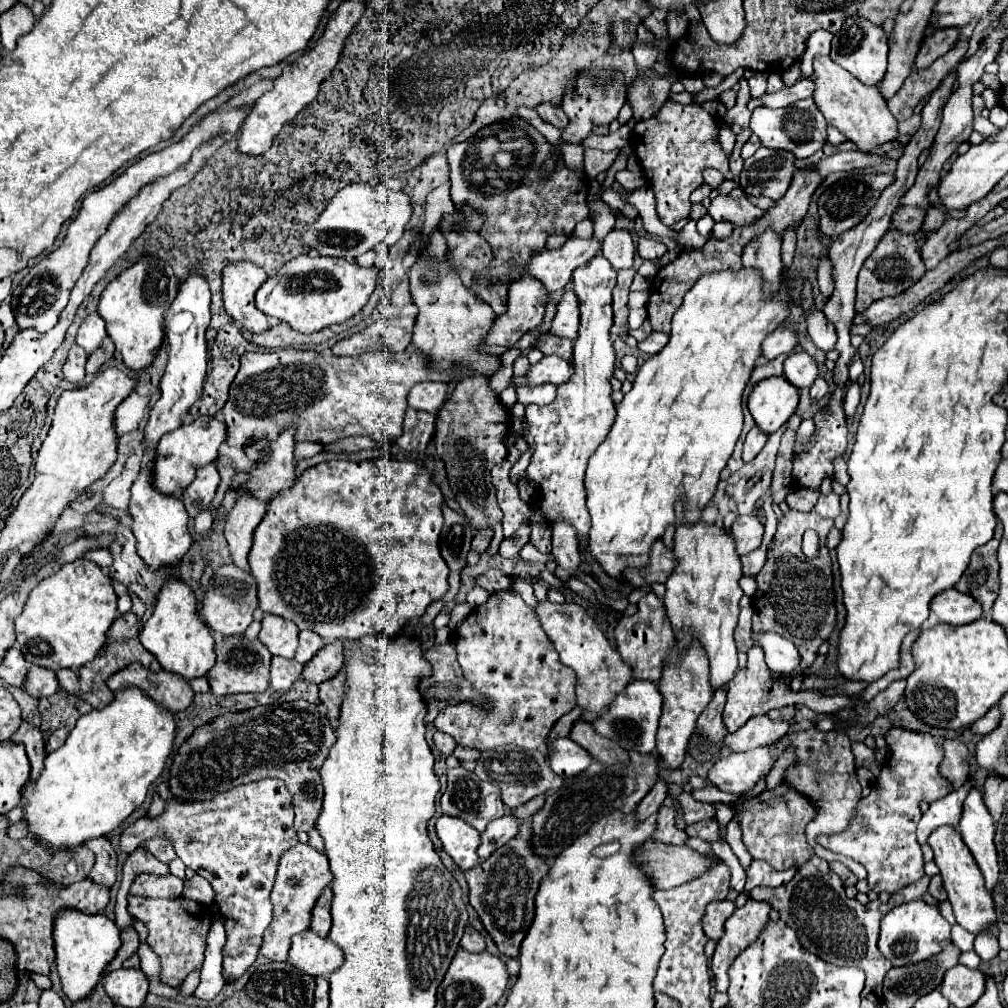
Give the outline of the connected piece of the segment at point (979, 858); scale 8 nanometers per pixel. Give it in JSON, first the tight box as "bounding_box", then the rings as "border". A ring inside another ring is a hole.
{"bounding_box":[959,790,999,892],"border":[[[971,790],[965,798],[959,834],[985,876],[985,888],[991,892],[999,878],[999,862],[993,844],[995,824],[987,806],[983,804],[983,796],[977,790]]]}

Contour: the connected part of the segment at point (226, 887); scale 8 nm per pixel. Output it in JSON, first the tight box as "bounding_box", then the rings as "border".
{"bounding_box":[121,778,297,982],"border":[[[265,778],[257,782],[249,782],[243,786],[235,786],[233,790],[221,792],[209,800],[181,800],[171,796],[165,802],[165,810],[159,816],[143,816],[137,822],[133,822],[129,828],[121,834],[121,848],[131,854],[141,842],[149,838],[167,838],[173,842],[175,854],[183,860],[185,866],[195,870],[195,874],[203,876],[215,890],[215,904],[219,906],[221,916],[225,918],[225,958],[223,958],[223,978],[227,982],[239,980],[247,968],[255,962],[259,954],[259,946],[263,940],[265,928],[271,924],[271,888],[279,864],[279,856],[283,850],[295,846],[297,834],[293,828],[293,806],[291,806],[291,794],[285,788],[281,780]]]}

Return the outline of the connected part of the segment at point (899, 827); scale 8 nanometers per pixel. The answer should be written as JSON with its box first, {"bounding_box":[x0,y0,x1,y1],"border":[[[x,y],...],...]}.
{"bounding_box":[817,724,953,894],"border":[[[895,724],[885,732],[885,740],[889,746],[889,758],[881,766],[881,774],[877,776],[871,794],[861,798],[861,804],[857,804],[857,814],[853,816],[851,826],[841,834],[823,834],[817,842],[827,850],[861,862],[867,870],[871,890],[893,894],[925,874],[921,846],[915,840],[915,826],[921,818],[921,800],[943,798],[953,790],[953,786],[939,772],[939,764],[943,760],[941,736],[919,734]]]}

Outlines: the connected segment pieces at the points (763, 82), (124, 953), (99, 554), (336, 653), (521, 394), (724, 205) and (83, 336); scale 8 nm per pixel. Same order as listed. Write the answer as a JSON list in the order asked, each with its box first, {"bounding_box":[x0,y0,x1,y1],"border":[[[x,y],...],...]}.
[{"bounding_box":[749,72,767,96],"border":[[[755,72],[751,78],[749,78],[749,90],[751,90],[751,96],[763,96],[765,94],[765,88],[767,88],[767,74],[763,72]]]},{"bounding_box":[105,926,139,972],"border":[[[131,926],[125,928],[125,930],[121,930],[121,940],[123,940],[123,946],[119,948],[115,960],[107,966],[105,972],[111,972],[111,970],[121,968],[121,964],[123,964],[127,958],[131,958],[131,954],[137,952],[137,948],[139,948],[139,934],[137,934]]]},{"bounding_box":[85,549,113,568],"border":[[[106,549],[89,550],[85,553],[88,560],[91,560],[101,566],[102,568],[110,567],[113,563],[111,554]]]},{"bounding_box":[301,640,343,684],"border":[[[337,640],[337,642],[325,644],[313,656],[313,660],[309,660],[303,666],[301,678],[307,684],[323,684],[325,680],[333,678],[341,668],[343,668],[343,644]]]},{"bounding_box":[517,383,557,406],"border":[[[551,383],[535,386],[535,388],[517,388],[517,402],[521,402],[523,406],[529,404],[547,406],[555,400],[555,396],[557,396],[557,386]]]},{"bounding_box":[707,196,765,226],"border":[[[717,196],[715,200],[711,200],[707,210],[715,222],[731,222],[733,226],[749,226],[765,214],[765,210],[753,206],[747,196]]]},{"bounding_box":[75,312,107,354],"border":[[[93,312],[93,314],[89,314],[89,316],[81,322],[81,326],[79,326],[79,330],[77,330],[77,336],[75,336],[75,342],[77,342],[87,354],[91,354],[95,348],[101,346],[101,340],[103,340],[105,336],[107,336],[105,320],[101,320],[97,312]]]}]

